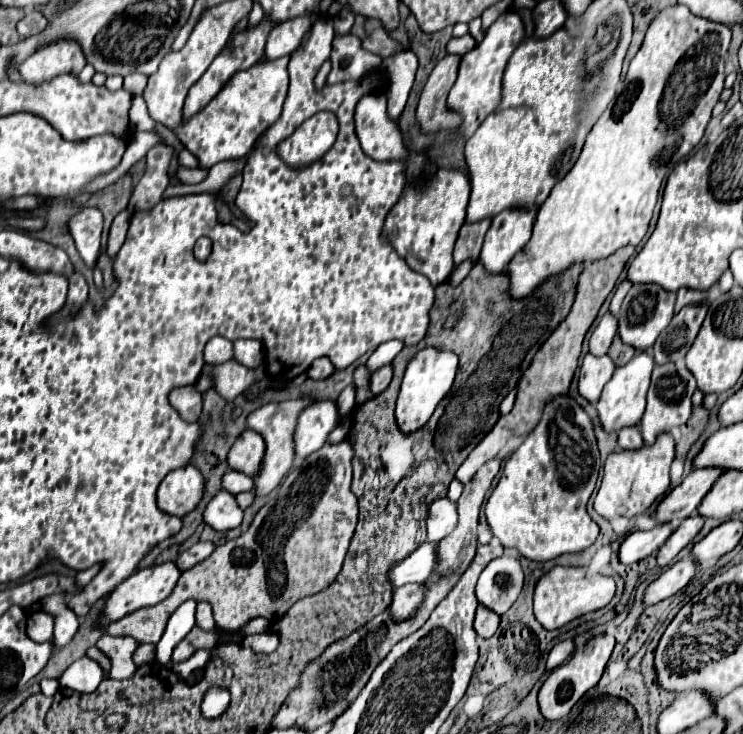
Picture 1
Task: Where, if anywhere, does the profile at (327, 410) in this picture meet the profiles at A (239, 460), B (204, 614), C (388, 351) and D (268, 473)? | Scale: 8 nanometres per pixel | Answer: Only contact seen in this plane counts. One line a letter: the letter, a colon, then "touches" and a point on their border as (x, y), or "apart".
A: apart
B: touches (314, 452)
C: apart
D: touches (295, 430)

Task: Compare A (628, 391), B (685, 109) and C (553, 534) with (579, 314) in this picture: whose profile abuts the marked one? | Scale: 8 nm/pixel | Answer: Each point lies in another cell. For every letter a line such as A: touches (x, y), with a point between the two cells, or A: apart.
A: apart
B: touches (610, 254)
C: touches (546, 404)

